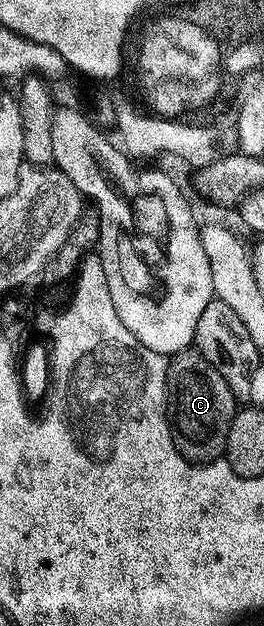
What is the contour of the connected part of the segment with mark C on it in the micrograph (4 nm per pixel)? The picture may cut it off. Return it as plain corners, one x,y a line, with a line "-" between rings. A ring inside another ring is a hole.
195,348
180,350
171,355
168,363
168,400
167,408
172,424
172,439
180,453
193,464
212,464
224,458
226,436
230,436
230,424
238,409
236,397
230,392
226,380
200,355

